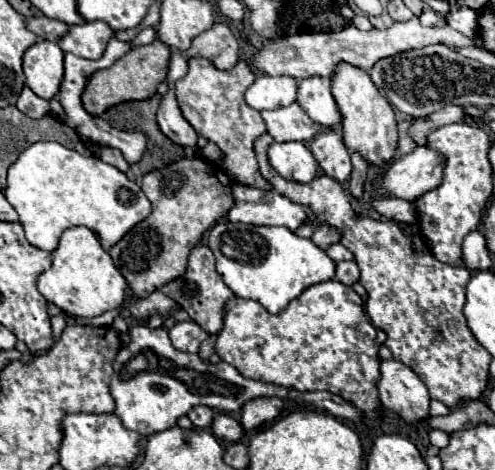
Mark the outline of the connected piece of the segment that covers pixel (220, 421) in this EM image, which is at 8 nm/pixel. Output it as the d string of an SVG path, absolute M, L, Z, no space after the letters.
M215 414L211 422L211 430L219 440L225 440L225 442L237 442L243 436L241 424L227 414Z

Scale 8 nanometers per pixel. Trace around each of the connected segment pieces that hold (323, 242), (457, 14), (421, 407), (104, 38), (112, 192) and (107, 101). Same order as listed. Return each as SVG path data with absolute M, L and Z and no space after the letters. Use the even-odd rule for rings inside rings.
M317 222L317 230L315 230L315 234L311 236L311 240L313 240L313 244L317 244L319 248L327 250L331 244L339 242L339 230L335 230L335 228L327 226L327 224Z
M457 8L455 12L449 12L449 26L465 36L475 36L479 30L477 12L471 8Z
M383 360L377 388L381 404L397 412L405 422L417 424L429 416L427 386L405 364L399 364L397 360Z
M95 20L71 26L69 32L59 40L59 46L63 52L71 52L89 60L99 60L111 38L113 30L107 28L107 24L103 24L101 20Z
M35 142L19 154L7 172L5 198L17 210L27 242L47 252L57 248L59 236L71 226L87 226L97 234L101 246L109 250L135 224L151 214L151 202L123 172L93 156L81 156L57 142ZM121 188L131 192L131 200L125 204L117 200Z
M155 40L147 46L131 48L125 56L121 56L111 68L93 72L87 80L87 86L81 94L83 108L91 116L101 116L107 108L129 102L129 100L147 100L157 92L157 84L167 78L167 66L169 66L169 48L167 44Z

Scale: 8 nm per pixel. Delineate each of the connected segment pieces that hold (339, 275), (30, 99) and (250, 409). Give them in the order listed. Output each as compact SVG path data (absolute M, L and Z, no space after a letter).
M339 262L333 280L341 282L341 284L347 284L347 286L355 284L359 280L359 268L357 268L357 264L355 262Z
M25 86L23 92L21 92L21 96L19 96L19 100L17 100L17 108L23 114L31 116L31 118L39 118L39 116L45 116L49 112L49 102L43 100L43 98L39 98L31 88Z
M261 396L261 398L253 398L247 400L241 408L241 424L245 430L253 430L265 422L275 420L281 414L283 408L283 400L277 396Z

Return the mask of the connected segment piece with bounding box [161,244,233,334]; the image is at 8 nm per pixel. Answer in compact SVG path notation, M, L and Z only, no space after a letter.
M199 244L191 250L187 272L181 278L165 284L161 288L161 292L171 296L209 334L217 334L223 328L223 318L225 318L225 312L227 312L225 304L227 304L227 300L233 298L233 292L229 290L229 286L221 280L221 276L215 270L213 252L205 244Z

